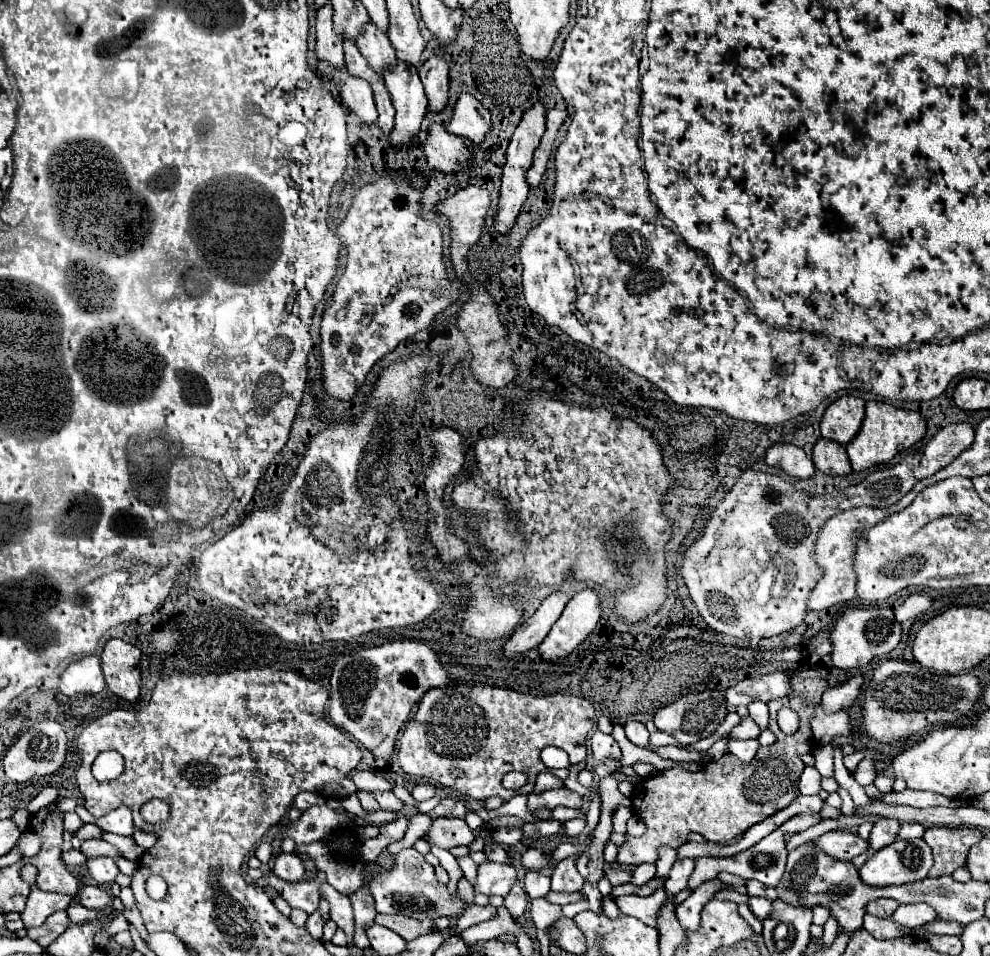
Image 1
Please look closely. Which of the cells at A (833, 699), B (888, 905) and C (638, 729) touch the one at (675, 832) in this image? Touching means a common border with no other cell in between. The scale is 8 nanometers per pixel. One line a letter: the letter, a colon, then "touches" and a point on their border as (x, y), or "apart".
A: touches (824, 692)
B: apart
C: apart

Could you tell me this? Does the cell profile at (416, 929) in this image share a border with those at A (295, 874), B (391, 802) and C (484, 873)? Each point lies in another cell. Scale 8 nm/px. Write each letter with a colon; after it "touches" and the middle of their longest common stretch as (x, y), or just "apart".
A: apart
B: apart
C: apart

